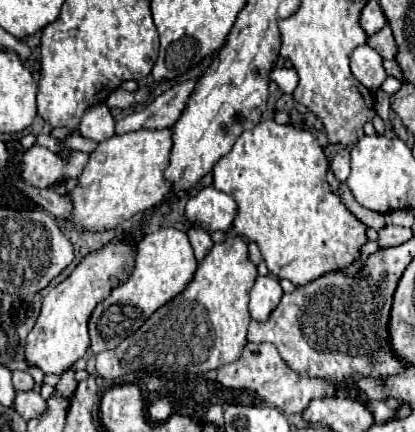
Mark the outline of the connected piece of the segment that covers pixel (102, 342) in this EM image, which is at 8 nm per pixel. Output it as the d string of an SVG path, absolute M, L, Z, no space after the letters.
M162 228L154 234L144 234L142 238L136 240L134 244L134 268L128 276L126 282L118 284L92 312L90 320L88 320L88 330L90 330L90 348L94 354L100 354L104 350L112 350L116 348L126 336L132 336L160 306L164 306L168 300L172 300L178 292L182 292L182 288L186 288L186 284L192 280L194 272L196 272L198 262L194 260L194 252L192 246L188 242L188 236L182 230L176 228Z

